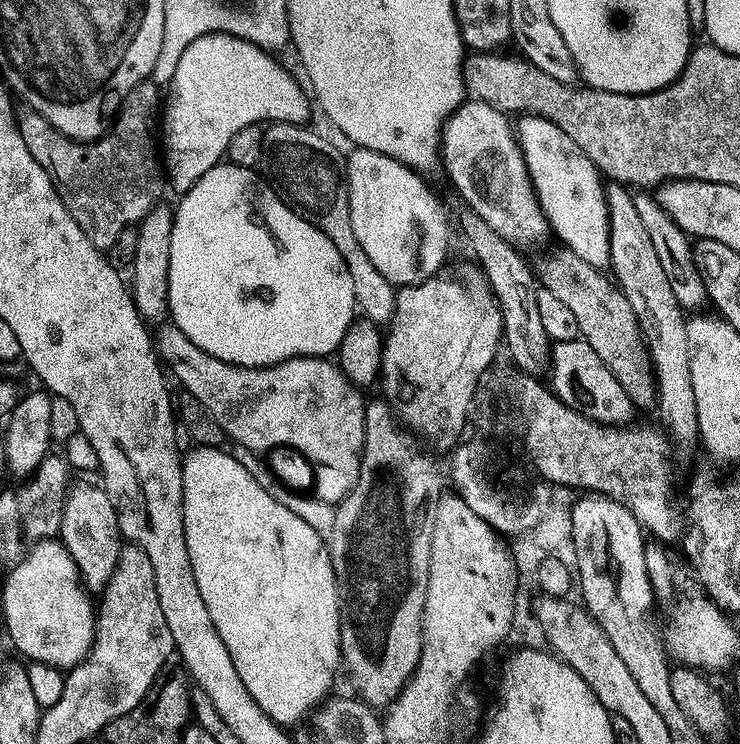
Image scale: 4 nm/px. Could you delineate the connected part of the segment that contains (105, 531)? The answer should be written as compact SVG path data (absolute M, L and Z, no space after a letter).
M80 482L69 487L59 537L79 566L85 587L92 592L103 591L118 564L124 539L118 526L117 511L101 485Z

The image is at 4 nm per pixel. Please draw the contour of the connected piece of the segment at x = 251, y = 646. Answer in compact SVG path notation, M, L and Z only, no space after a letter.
M193 447L183 457L182 486L184 487L184 529L186 530L186 550L190 550L190 566L194 566L194 578L198 582L198 590L202 590L202 602L206 602L206 610L210 610L210 619L226 642L226 650L230 650L230 658L234 662L234 670L238 670L238 678L242 678L242 686L258 702L258 706L274 723L281 726L296 724L299 720L307 721L316 709L324 703L333 691L332 683L336 680L336 668L341 667L340 659L340 592L336 589L336 575L332 569L332 555L328 552L325 537L314 534L311 526L306 526L294 510L286 510L282 502L278 502L249 474L242 462L234 459L231 451L223 447Z

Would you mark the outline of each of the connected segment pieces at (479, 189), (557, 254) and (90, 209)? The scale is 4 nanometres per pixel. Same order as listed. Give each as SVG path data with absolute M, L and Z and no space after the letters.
M465 99L448 113L440 130L442 169L456 187L455 195L466 201L494 233L515 246L540 244L550 236L548 219L536 201L524 155L508 120L505 113L486 102Z
M556 246L552 256L534 264L534 276L539 287L553 292L572 311L574 318L578 318L580 336L594 349L594 354L606 362L606 370L618 378L632 405L637 409L648 408L651 404L653 407L658 397L636 315L623 292L604 275L601 269L590 266L590 262L582 262L578 254L563 246Z
M145 82L134 86L130 94L124 99L124 104L116 113L111 128L99 140L72 140L63 136L42 114L31 110L19 113L16 128L22 134L22 142L26 142L26 150L34 154L34 162L42 166L50 174L66 210L70 210L70 218L82 226L82 234L94 242L94 246L101 250L110 250L114 242L118 242L118 234L122 230L139 225L146 214L161 199L160 180L162 184L162 164L156 161L156 140L158 144L158 117L162 112L162 92L157 85Z

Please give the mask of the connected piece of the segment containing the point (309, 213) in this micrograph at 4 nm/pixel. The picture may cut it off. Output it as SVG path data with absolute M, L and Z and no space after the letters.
M272 122L264 128L258 172L281 202L334 242L334 250L342 254L342 262L346 262L346 270L350 270L350 282L354 282L354 298L359 311L375 324L387 325L394 310L396 288L382 278L374 262L366 258L366 250L358 246L354 226L350 226L348 182L342 152L340 156L339 150L326 137L311 132L308 126Z

